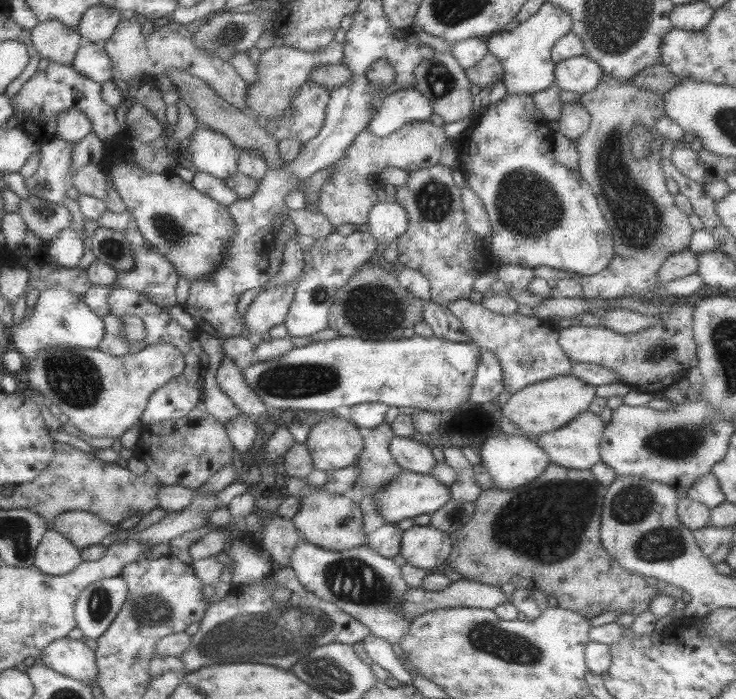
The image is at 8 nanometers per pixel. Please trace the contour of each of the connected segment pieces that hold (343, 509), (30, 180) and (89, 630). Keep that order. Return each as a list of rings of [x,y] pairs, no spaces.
[[[294,477],[285,480],[284,490],[286,497],[295,498],[298,501],[298,510],[290,518],[290,522],[300,534],[301,540],[331,552],[341,552],[364,546],[362,515],[358,504],[351,502],[343,495],[328,494],[319,487],[310,486],[303,479]]]
[[[59,138],[40,143],[40,161],[35,173],[24,179],[28,192],[49,202],[61,203],[69,184],[69,159],[73,144]]]
[[[120,577],[103,578],[91,582],[78,592],[75,603],[73,604],[73,616],[75,626],[81,630],[82,639],[99,638],[109,623],[115,618],[127,597],[127,583]]]

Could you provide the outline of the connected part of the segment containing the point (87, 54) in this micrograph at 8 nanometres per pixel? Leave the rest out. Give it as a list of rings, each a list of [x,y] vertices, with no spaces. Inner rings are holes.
[[[88,43],[78,48],[71,66],[96,83],[112,79],[109,58],[100,44]]]

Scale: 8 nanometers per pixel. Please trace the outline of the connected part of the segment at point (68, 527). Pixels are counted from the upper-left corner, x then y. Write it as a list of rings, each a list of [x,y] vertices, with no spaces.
[[[81,511],[59,514],[50,529],[65,536],[78,549],[100,544],[101,540],[113,530],[98,516]]]

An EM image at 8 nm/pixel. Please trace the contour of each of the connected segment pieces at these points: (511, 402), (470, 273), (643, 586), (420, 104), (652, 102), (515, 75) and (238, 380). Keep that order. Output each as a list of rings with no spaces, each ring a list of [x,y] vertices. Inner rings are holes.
[[[555,376],[511,393],[509,399],[499,407],[499,412],[521,433],[537,437],[539,434],[565,426],[575,416],[587,411],[587,406],[593,398],[595,398],[594,386],[589,386],[574,376]]]
[[[439,163],[430,167],[421,167],[407,172],[405,183],[395,187],[395,202],[407,213],[405,232],[399,235],[397,245],[397,262],[406,268],[423,273],[430,286],[430,301],[446,305],[455,299],[467,299],[475,278],[490,271],[492,256],[483,243],[467,229],[460,198],[460,189],[453,183],[451,168]]]
[[[549,464],[542,474],[539,474],[537,478],[533,478],[532,482],[527,482],[527,492],[525,492],[525,486],[519,486],[515,490],[497,490],[488,489],[483,490],[477,496],[474,501],[474,513],[471,514],[471,518],[465,522],[458,530],[455,530],[448,534],[451,542],[451,550],[449,556],[445,560],[449,570],[461,574],[462,578],[475,581],[484,585],[496,586],[504,589],[505,584],[511,584],[511,589],[517,589],[518,587],[525,589],[539,589],[547,597],[553,597],[557,601],[557,608],[563,610],[571,610],[576,614],[584,616],[585,619],[591,619],[592,617],[599,616],[606,612],[620,611],[622,614],[626,614],[630,617],[635,617],[637,614],[644,612],[649,605],[649,602],[658,594],[654,585],[648,585],[645,581],[645,577],[637,574],[629,573],[625,569],[621,568],[608,554],[605,549],[601,547],[598,540],[598,531],[600,528],[600,511],[602,510],[602,499],[606,492],[606,486],[597,483],[590,470],[569,470],[556,466],[555,464]],[[519,562],[529,566],[527,572],[523,572],[523,568],[519,568]]]
[[[405,88],[381,98],[381,104],[375,108],[367,130],[377,138],[389,137],[405,124],[428,121],[432,114],[428,98],[415,88]]]
[[[603,74],[593,90],[579,96],[577,101],[590,115],[590,124],[587,130],[574,140],[577,151],[578,174],[593,190],[599,210],[611,230],[613,236],[613,257],[604,270],[592,276],[576,276],[581,292],[580,298],[621,298],[625,296],[644,296],[645,292],[653,289],[657,283],[657,272],[660,264],[671,254],[685,251],[692,234],[687,215],[675,206],[673,196],[665,188],[666,178],[661,170],[661,144],[663,139],[654,133],[653,143],[649,155],[635,159],[629,151],[629,132],[635,126],[653,131],[656,120],[665,115],[663,98],[657,93],[641,89],[633,82],[618,81],[609,75]]]
[[[551,4],[541,7],[524,22],[510,32],[500,30],[486,42],[488,54],[491,54],[503,70],[503,85],[507,95],[532,95],[545,90],[555,82],[556,64],[551,60],[550,51],[555,42],[571,31],[569,16]]]
[[[223,354],[221,362],[215,371],[215,382],[241,413],[253,419],[263,414],[267,406],[245,384],[245,379],[241,375],[241,365],[235,364],[232,359]]]

